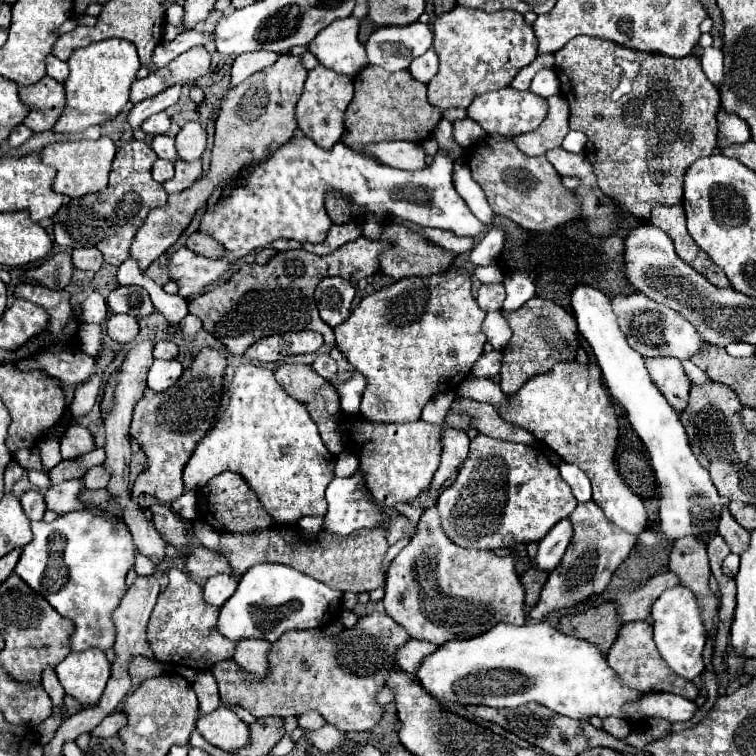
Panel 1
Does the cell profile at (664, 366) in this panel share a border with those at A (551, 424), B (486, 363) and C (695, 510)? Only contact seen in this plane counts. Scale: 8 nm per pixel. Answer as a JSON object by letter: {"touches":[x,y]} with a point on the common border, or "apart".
{"A":"apart","B":"apart","C":{"touches":[658,388]}}

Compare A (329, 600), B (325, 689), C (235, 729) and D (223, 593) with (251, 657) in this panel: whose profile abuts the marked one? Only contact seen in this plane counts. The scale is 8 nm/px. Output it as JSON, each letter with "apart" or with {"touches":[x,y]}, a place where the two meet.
{"A":{"touches":[255,638]},"B":{"touches":[247,670]},"C":"apart","D":"apart"}

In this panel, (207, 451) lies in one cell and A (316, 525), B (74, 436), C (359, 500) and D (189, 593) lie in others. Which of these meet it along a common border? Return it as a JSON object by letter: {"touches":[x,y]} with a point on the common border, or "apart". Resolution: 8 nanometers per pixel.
{"A":{"touches":[309,515]},"B":"apart","C":{"touches":[325,496]},"D":"apart"}

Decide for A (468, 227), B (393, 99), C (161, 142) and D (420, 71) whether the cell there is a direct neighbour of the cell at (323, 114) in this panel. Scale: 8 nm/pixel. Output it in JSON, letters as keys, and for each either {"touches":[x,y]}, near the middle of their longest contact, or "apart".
{"A":{"touches":[318,145]},"B":{"touches":[346,109]},"C":"apart","D":"apart"}

